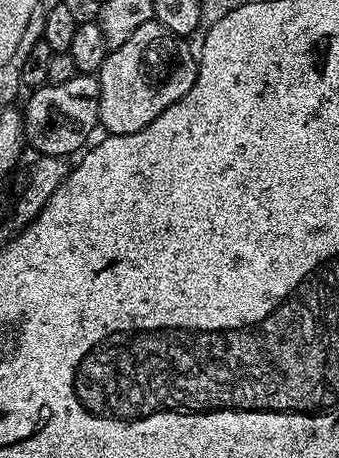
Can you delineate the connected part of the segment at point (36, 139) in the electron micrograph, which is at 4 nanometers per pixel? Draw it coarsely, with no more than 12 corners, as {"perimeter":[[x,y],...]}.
{"perimeter":[[77,73],[23,106],[38,155],[76,155],[98,129],[99,84]]}

